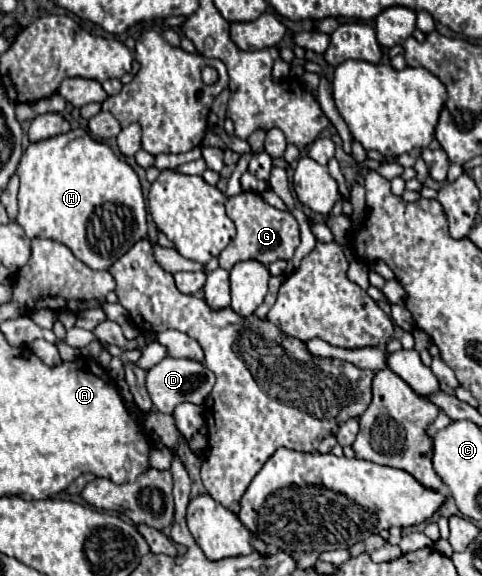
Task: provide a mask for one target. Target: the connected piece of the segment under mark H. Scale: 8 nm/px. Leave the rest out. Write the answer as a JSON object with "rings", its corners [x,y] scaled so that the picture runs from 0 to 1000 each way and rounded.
{"rings":[[[166,222],[62,250],[46,267],[33,302],[41,309],[41,368],[33,385],[54,399],[54,410],[95,413],[141,427],[149,441],[191,469],[224,469],[286,417],[303,413],[303,354],[286,302],[257,278],[241,274],[220,250],[199,247]]]}

